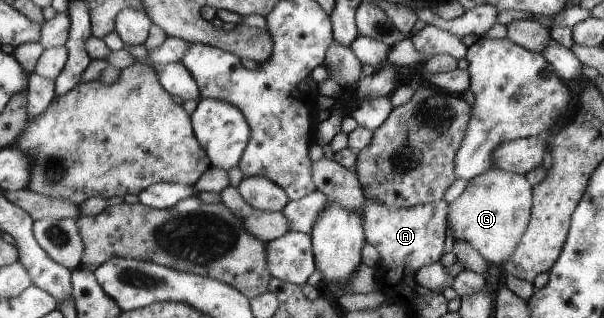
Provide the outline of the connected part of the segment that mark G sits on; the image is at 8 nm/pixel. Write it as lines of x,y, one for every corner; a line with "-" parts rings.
496,168
471,178
467,187
447,204
448,228
453,240
471,246
486,264
499,268
515,250
530,221
531,187
524,175

